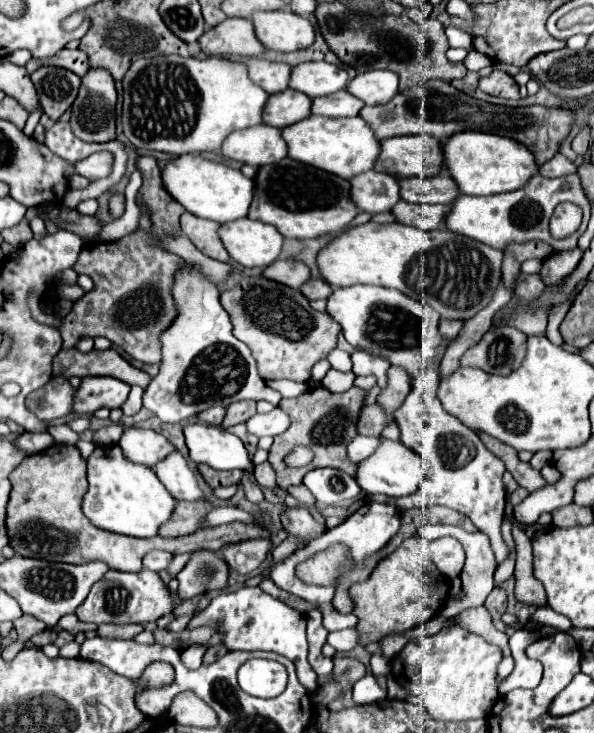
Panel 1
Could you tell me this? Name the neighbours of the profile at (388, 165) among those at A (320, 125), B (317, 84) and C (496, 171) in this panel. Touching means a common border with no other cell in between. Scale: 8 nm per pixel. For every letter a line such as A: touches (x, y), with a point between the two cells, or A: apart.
A: touches (379, 154)
B: apart
C: touches (443, 155)

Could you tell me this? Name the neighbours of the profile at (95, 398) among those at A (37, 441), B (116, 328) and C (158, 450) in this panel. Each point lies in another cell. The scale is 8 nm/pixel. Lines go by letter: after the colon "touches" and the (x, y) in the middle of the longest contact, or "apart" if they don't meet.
A: apart
B: apart
C: apart

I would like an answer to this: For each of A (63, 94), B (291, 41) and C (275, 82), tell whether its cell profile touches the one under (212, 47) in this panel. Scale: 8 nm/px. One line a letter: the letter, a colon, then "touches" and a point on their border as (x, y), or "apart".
A: apart
B: touches (257, 36)
C: touches (252, 57)

